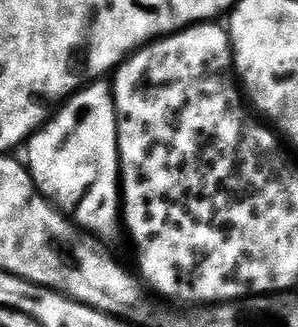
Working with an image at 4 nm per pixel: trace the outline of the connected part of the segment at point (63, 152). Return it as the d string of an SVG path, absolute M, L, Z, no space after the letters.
M89 82L78 88L71 96L60 105L61 108L50 120L46 119L28 139L25 150L27 158L25 162L36 188L44 194L45 199L58 206L61 200L78 200L73 211L76 223L86 231L105 229L113 220L116 212L119 212L120 187L114 188L105 196L105 180L113 180L120 183L120 160L117 146L117 111L113 101L113 90L108 83Z

